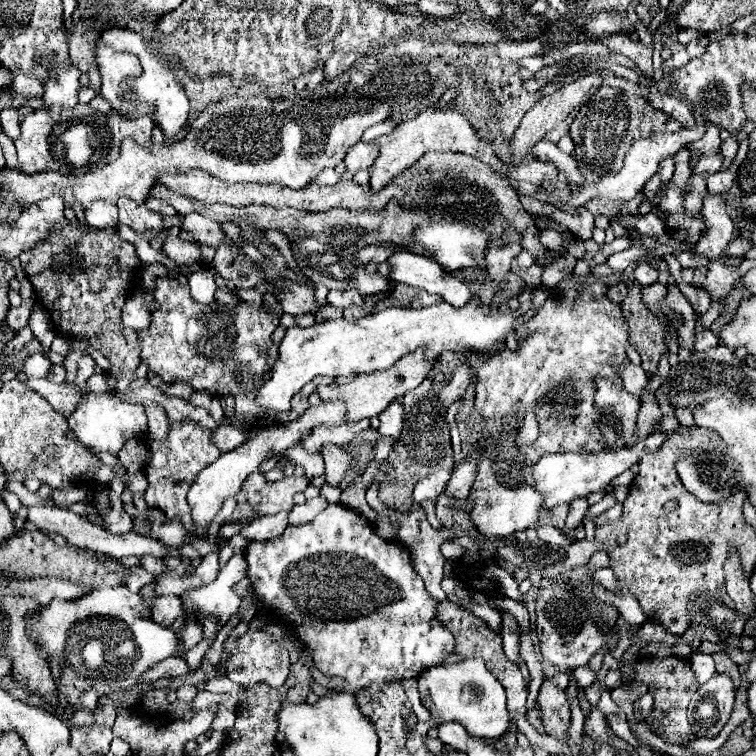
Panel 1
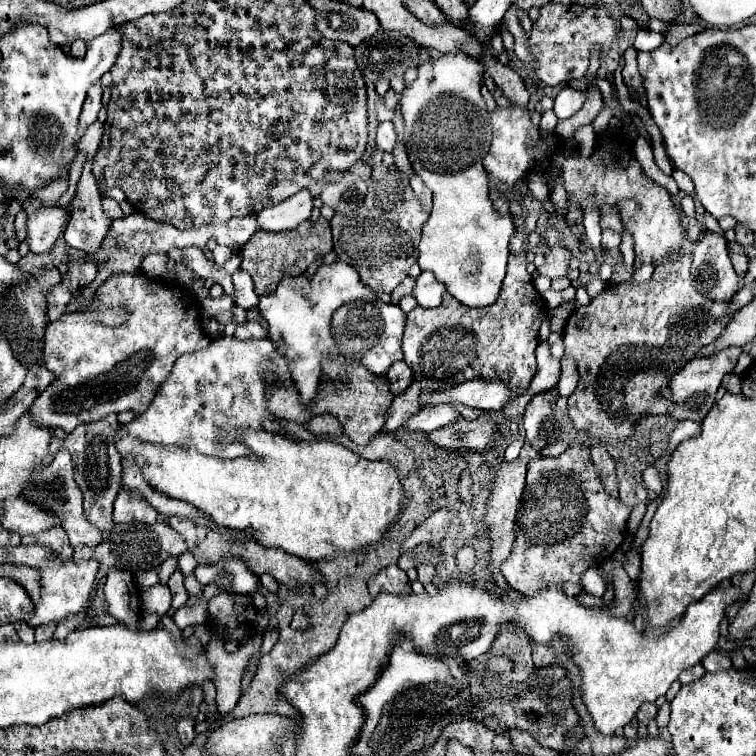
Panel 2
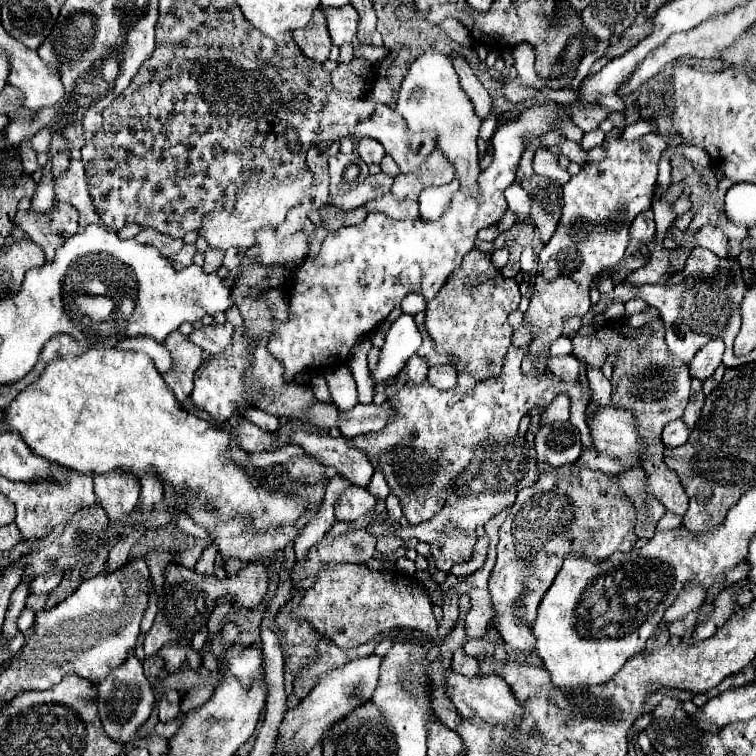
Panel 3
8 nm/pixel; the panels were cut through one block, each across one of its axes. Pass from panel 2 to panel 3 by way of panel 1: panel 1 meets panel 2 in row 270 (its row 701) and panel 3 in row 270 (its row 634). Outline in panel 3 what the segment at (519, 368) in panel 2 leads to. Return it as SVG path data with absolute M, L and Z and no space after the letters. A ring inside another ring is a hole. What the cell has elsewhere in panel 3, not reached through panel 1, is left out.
M474 248L462 260L462 264L450 274L450 280L442 286L438 296L426 306L426 332L434 340L438 352L446 352L452 356L452 366L458 372L468 372L476 380L486 380L502 374L502 362L508 346L512 344L512 326L508 324L508 314L514 312L520 304L518 282L514 278L504 278L502 272L492 264L490 254Z

